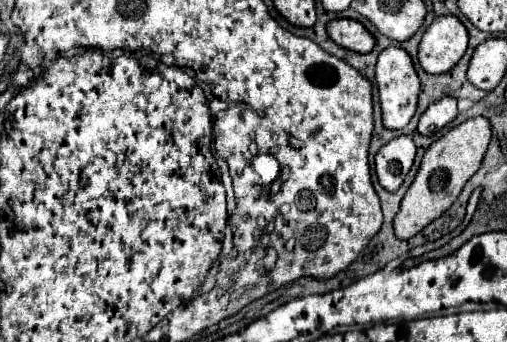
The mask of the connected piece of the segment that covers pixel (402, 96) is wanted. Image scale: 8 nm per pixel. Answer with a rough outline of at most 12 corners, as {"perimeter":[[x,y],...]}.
{"perimeter":[[382,50],[376,64],[384,126],[404,128],[420,80],[410,54]]}

